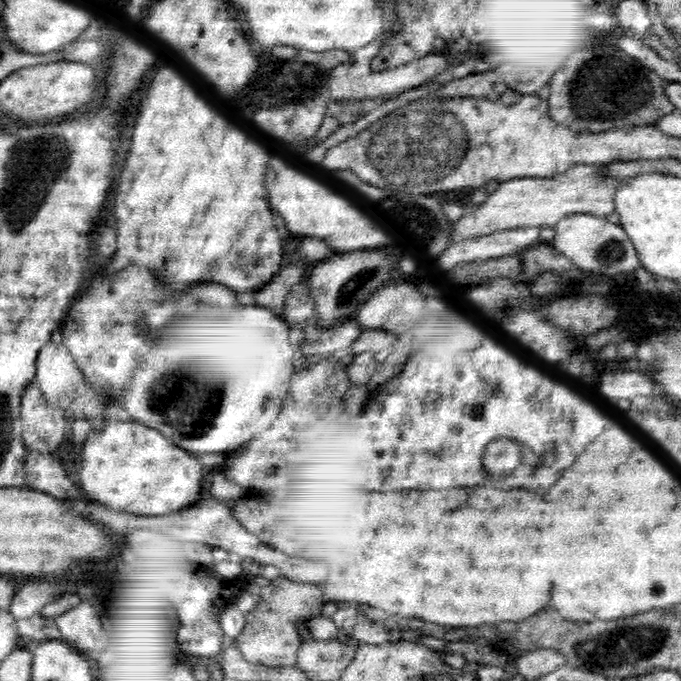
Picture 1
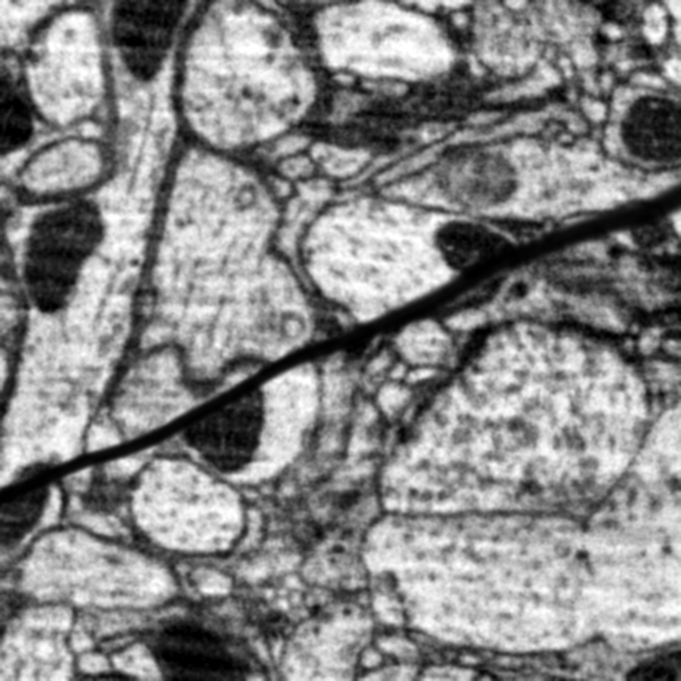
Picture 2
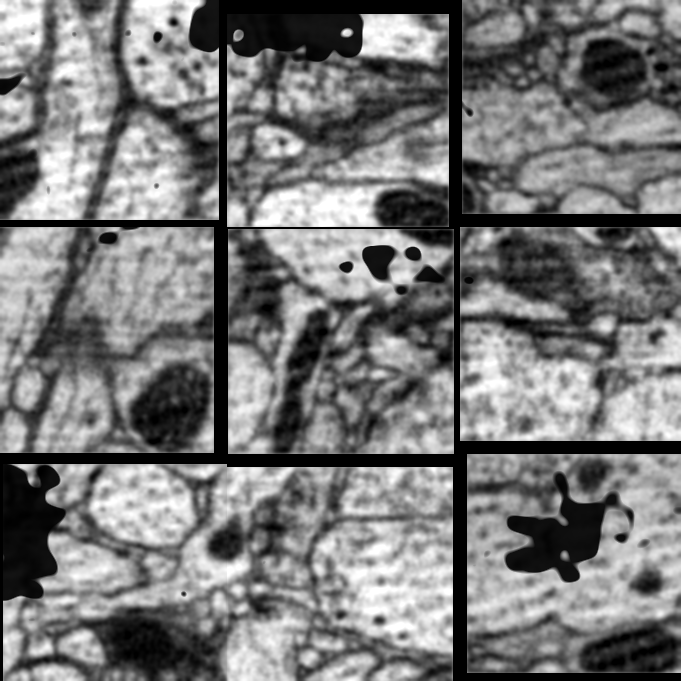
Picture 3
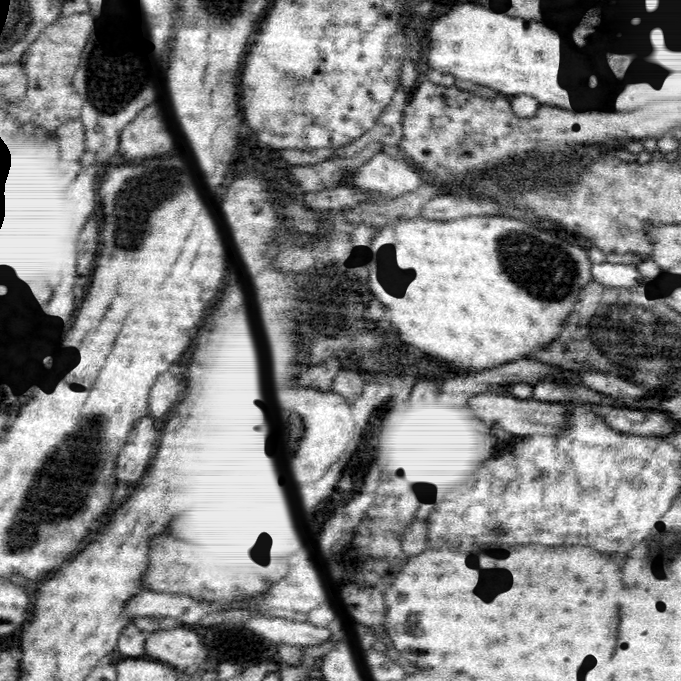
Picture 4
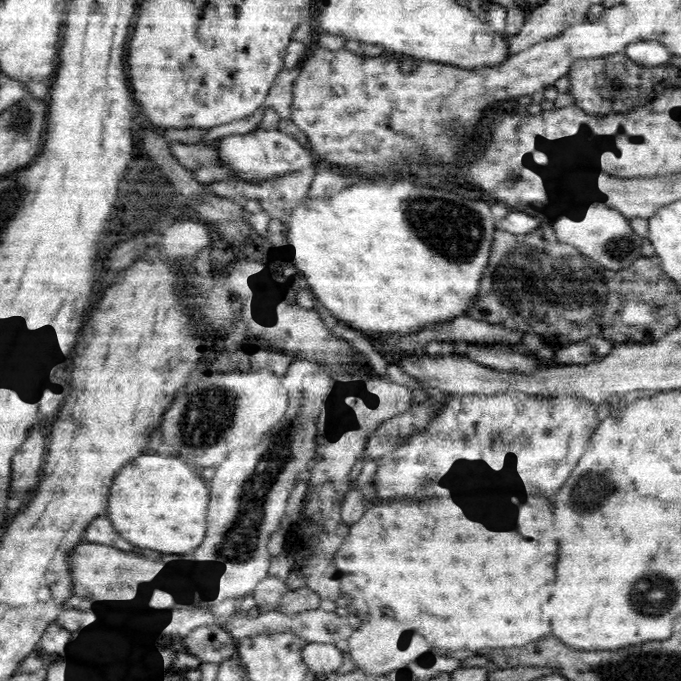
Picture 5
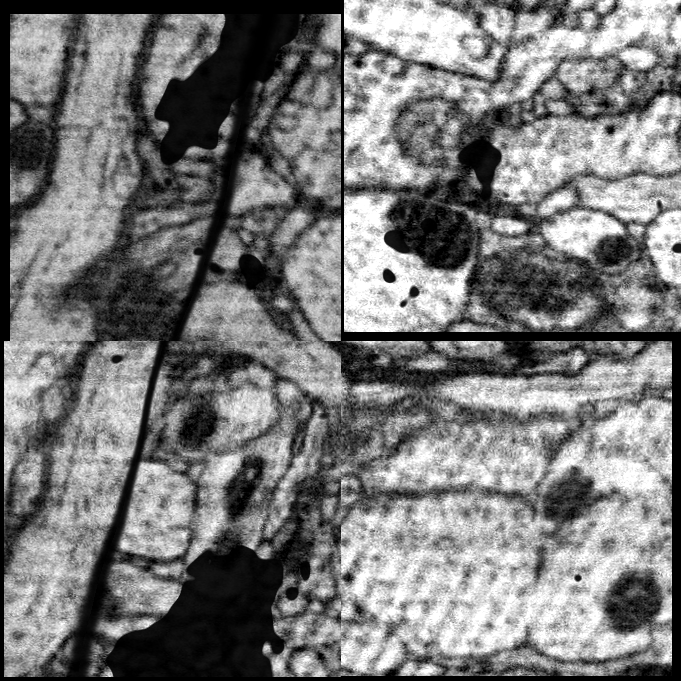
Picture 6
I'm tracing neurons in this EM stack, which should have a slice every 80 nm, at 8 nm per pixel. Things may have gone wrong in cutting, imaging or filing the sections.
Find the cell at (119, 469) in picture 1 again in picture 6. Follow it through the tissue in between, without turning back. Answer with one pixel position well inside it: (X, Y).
(147, 513)

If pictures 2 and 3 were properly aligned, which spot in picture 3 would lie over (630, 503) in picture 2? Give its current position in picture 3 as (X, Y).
(587, 487)

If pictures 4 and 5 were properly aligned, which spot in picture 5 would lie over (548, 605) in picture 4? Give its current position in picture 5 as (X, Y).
(483, 559)

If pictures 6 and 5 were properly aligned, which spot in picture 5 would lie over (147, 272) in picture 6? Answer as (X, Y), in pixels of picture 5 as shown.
(132, 242)

